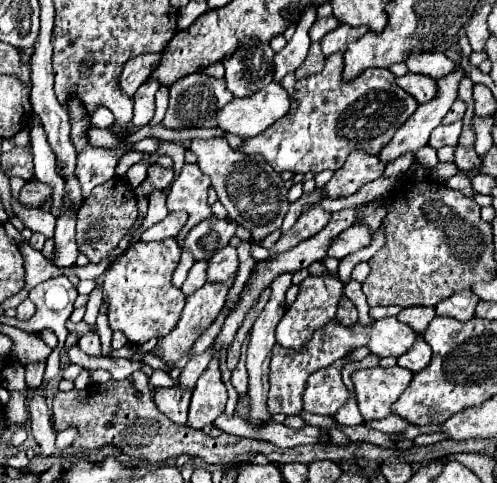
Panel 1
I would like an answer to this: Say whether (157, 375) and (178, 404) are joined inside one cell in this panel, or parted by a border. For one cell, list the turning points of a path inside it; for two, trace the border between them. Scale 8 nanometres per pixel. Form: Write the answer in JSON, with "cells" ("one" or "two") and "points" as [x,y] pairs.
{"cells":"two","points":[[152,388],[167,388],[178,385]]}

